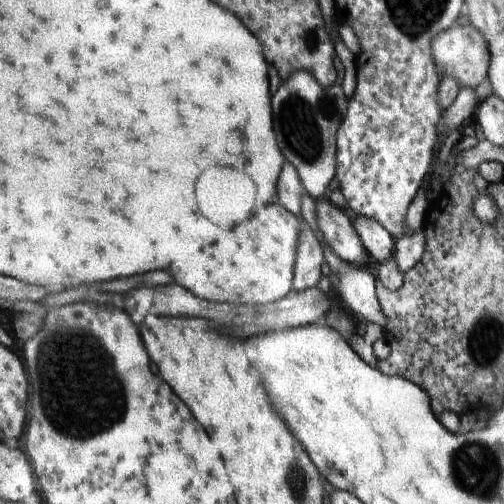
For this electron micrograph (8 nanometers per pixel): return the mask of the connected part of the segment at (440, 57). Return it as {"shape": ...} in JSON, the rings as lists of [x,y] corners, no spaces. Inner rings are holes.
{"shape":[[[454,24],[445,32],[438,34],[431,45],[432,57],[441,76],[451,75],[456,78],[460,87],[476,89],[488,78],[489,51],[483,33],[473,25]]]}

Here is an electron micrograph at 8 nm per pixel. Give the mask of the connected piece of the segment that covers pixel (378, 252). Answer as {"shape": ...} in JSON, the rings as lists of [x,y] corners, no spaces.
{"shape":[[[363,215],[353,216],[353,226],[372,261],[382,264],[393,256],[395,241],[376,220]]]}

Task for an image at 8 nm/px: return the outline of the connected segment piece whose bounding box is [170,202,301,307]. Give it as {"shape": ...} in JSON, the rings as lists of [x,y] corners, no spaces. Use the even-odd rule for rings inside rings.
{"shape":[[[278,202],[266,206],[266,210],[256,216],[250,218],[238,226],[232,228],[230,234],[226,234],[226,238],[222,240],[222,246],[218,244],[218,248],[204,248],[198,256],[186,260],[182,266],[172,266],[170,274],[198,274],[198,278],[174,278],[178,284],[182,282],[186,290],[190,290],[194,296],[198,296],[200,300],[214,300],[214,302],[230,302],[232,306],[253,305],[262,306],[266,304],[280,301],[285,295],[291,291],[294,277],[294,266],[297,260],[298,241],[296,234],[300,237],[298,229],[301,228],[300,219],[297,222],[291,216],[288,210],[285,210]]]}

